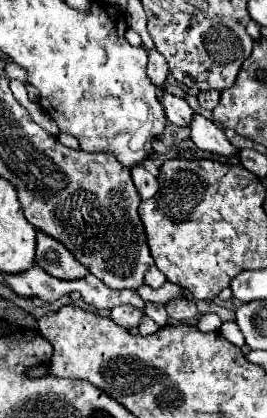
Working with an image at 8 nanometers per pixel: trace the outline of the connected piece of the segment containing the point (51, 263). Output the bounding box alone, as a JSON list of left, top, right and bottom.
[36,232,88,280]

